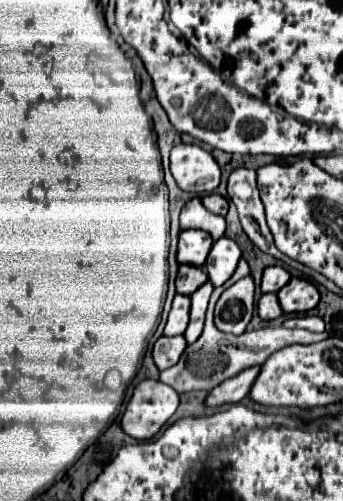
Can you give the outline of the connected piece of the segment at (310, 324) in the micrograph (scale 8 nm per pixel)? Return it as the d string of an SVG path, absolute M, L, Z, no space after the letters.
M315 315L291 317L291 319L287 319L283 325L285 325L285 327L301 327L301 329L315 331L315 333L321 333L321 331L325 331L325 323L321 321L321 317L315 317Z

